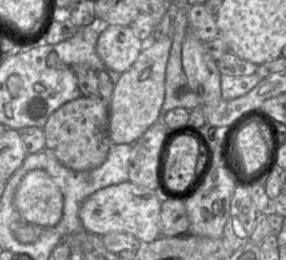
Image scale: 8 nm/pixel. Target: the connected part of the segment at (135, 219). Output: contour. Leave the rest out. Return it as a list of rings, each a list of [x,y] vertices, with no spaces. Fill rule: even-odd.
[[[124,182],[100,189],[88,197],[79,210],[79,218],[84,230],[99,236],[108,233],[127,233],[149,244],[160,235],[161,201],[155,191],[140,187],[132,182]]]

